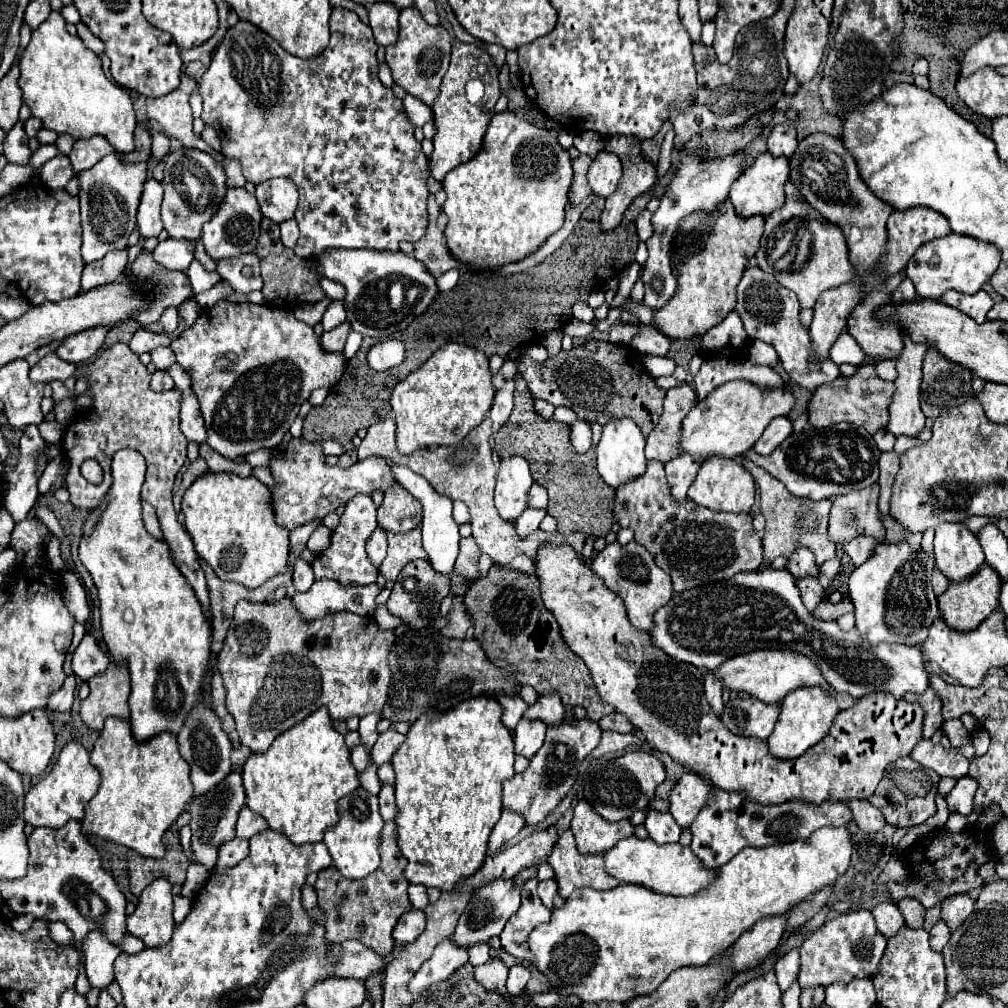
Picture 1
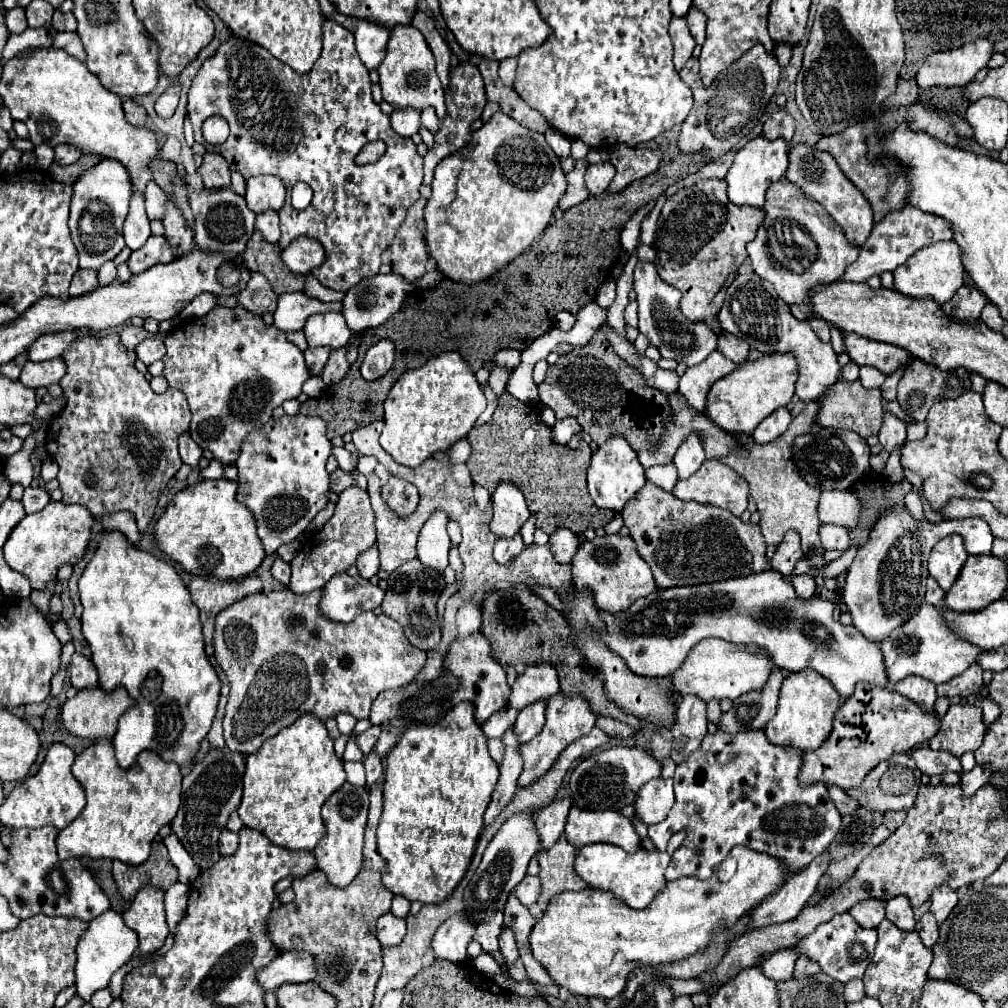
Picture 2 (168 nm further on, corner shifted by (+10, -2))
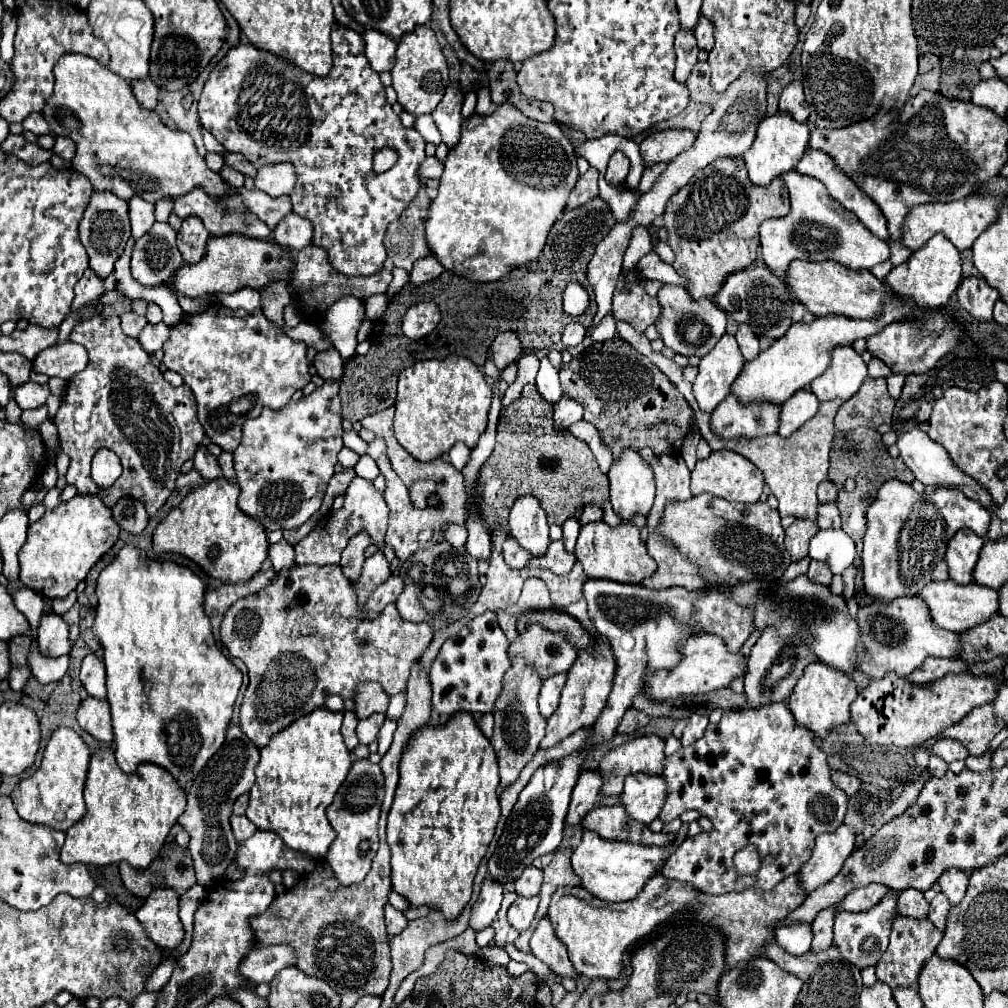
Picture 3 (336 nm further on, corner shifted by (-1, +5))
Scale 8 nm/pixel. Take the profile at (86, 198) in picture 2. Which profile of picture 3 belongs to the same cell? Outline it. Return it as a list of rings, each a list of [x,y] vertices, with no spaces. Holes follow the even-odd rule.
[[[93,192],[91,202],[85,210],[85,216],[79,226],[79,236],[81,242],[89,254],[91,260],[91,270],[99,278],[107,278],[113,272],[115,260],[123,254],[127,240],[131,238],[131,228],[129,228],[129,216],[127,216],[127,202],[119,200],[111,192]]]

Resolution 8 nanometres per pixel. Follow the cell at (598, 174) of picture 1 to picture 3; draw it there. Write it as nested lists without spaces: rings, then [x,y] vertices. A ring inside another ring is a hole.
[[[615,152],[609,160],[609,166],[607,166],[607,174],[605,174],[605,180],[611,184],[611,186],[619,186],[625,182],[629,174],[629,158],[623,154],[623,152]]]

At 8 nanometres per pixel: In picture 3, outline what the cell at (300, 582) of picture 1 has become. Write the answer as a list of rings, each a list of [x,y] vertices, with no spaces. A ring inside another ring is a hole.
[[[279,540],[277,544],[271,544],[271,546],[269,546],[267,558],[271,560],[275,572],[281,572],[283,568],[291,568],[291,564],[295,564],[293,546],[287,544],[285,540]]]

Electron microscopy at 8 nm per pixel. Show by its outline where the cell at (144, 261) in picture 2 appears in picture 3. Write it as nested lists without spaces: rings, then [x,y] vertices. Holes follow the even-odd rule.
[[[155,222],[147,236],[135,242],[131,252],[131,274],[139,284],[159,286],[183,266],[175,238],[177,232],[169,224]]]

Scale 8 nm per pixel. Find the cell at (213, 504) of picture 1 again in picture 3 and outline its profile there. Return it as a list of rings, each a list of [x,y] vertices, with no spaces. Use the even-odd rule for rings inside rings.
[[[225,478],[205,482],[203,486],[189,492],[189,496],[173,508],[153,532],[153,550],[155,554],[173,552],[187,556],[199,564],[211,578],[223,582],[245,582],[259,572],[261,564],[267,558],[267,534],[265,528],[243,516],[237,508],[239,486]]]

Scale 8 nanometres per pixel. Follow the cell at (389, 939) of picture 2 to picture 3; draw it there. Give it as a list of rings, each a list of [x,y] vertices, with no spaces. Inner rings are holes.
[[[391,904],[385,906],[385,926],[387,926],[387,934],[389,938],[403,932],[403,928],[407,926],[407,918],[403,916],[403,912],[395,910]]]

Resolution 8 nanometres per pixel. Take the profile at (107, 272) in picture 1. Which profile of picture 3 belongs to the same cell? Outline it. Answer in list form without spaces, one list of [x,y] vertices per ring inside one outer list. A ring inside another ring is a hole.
[[[87,268],[87,272],[81,276],[81,280],[75,284],[75,298],[71,304],[71,310],[77,312],[85,306],[95,306],[97,300],[105,294],[103,288],[103,280],[99,276],[95,276],[95,272],[91,272],[91,268]]]

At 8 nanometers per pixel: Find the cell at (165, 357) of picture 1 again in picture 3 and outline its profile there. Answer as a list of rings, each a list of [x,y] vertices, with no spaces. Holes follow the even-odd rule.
[[[159,322],[159,324],[147,324],[143,332],[137,336],[137,340],[149,354],[153,354],[155,350],[163,348],[167,336],[169,336],[169,326],[165,322]]]

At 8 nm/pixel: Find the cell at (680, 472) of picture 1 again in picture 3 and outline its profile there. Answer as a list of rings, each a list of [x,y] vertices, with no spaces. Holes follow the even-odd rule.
[[[729,394],[711,414],[711,428],[719,436],[767,436],[779,428],[779,404],[741,402]]]

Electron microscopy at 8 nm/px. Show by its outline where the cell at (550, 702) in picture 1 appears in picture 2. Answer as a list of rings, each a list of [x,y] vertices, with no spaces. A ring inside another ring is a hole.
[[[536,665],[528,667],[524,675],[520,675],[510,693],[510,707],[522,711],[524,707],[536,701],[548,701],[558,693],[558,675],[554,667]]]

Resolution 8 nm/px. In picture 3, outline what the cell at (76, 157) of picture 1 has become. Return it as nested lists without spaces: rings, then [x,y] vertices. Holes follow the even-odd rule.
[[[63,136],[55,138],[55,146],[53,146],[53,152],[59,154],[63,160],[71,160],[75,156],[75,142],[73,140],[67,140]]]

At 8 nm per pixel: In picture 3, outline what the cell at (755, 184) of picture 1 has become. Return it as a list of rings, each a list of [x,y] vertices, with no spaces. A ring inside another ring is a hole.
[[[777,110],[773,116],[763,118],[757,128],[753,146],[743,154],[745,166],[747,166],[747,172],[749,172],[749,178],[753,180],[753,184],[767,186],[775,176],[781,176],[783,172],[793,170],[807,150],[809,134],[811,134],[811,130],[809,130],[807,122],[793,120],[793,116],[789,112]]]

